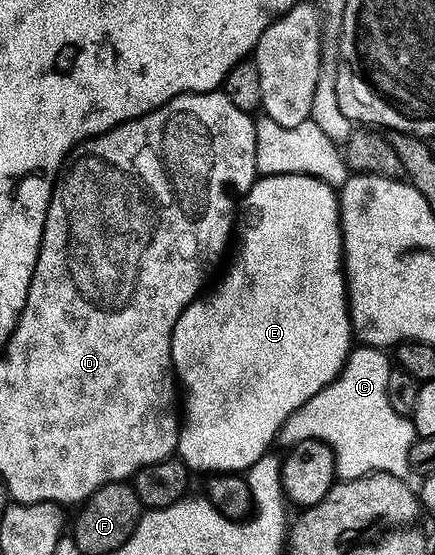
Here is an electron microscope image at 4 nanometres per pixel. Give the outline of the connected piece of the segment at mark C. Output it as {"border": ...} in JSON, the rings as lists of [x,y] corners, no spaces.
{"border":[[[355,346],[337,378],[320,393],[316,393],[315,397],[309,398],[284,423],[279,431],[279,444],[282,443],[283,448],[288,449],[302,440],[324,441],[334,453],[335,474],[341,480],[355,479],[373,472],[386,472],[389,476],[406,479],[412,469],[410,451],[417,435],[414,423],[407,416],[398,414],[388,399],[388,377],[391,368],[391,358],[381,348]]]}

